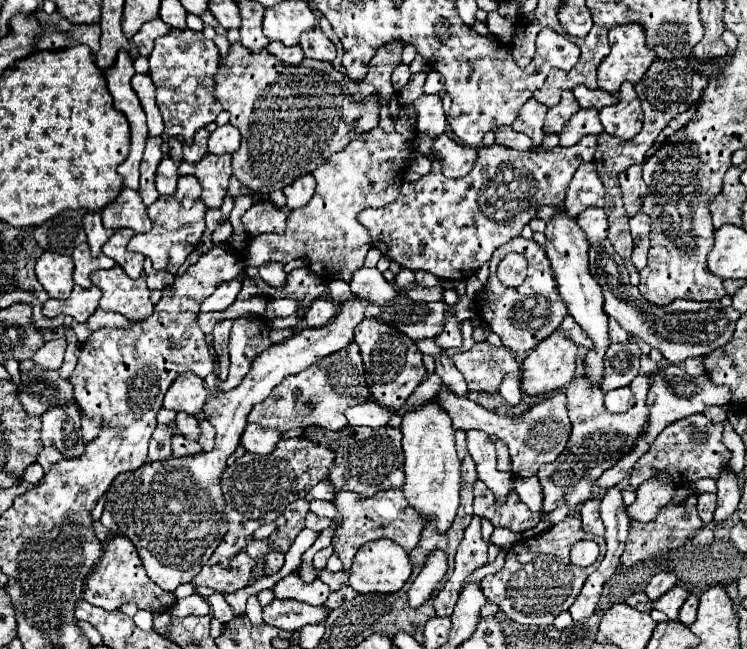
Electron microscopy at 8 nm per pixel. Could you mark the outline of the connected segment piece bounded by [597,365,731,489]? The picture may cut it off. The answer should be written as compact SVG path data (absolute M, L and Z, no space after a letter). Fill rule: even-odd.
M661 365L659 371L651 373L649 375L649 381L651 381L651 389L649 389L649 395L647 395L647 409L649 409L649 421L643 429L643 433L637 437L637 443L633 445L633 449L629 453L625 453L625 457L621 457L611 469L607 469L601 477L599 477L599 485L603 489L609 489L609 487L615 487L619 485L625 477L627 477L627 471L635 465L635 461L647 453L647 449L653 445L655 437L669 425L669 423L675 423L683 417L689 417L693 413L703 413L703 409L707 405L729 405L731 401L731 391L727 387L717 387L707 375L701 375L701 377L691 377L687 375L681 367L677 365Z

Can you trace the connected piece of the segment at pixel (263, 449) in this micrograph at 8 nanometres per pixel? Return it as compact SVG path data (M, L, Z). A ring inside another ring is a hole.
M247 423L245 431L241 435L241 445L249 453L267 455L275 449L279 439L281 439L281 433L277 429L267 429L267 427L259 427L255 423Z

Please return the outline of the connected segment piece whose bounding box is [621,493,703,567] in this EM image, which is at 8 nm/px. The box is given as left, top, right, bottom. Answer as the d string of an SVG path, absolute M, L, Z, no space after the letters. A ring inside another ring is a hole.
M693 493L691 497L687 497L687 505L675 505L673 501L669 505L665 505L657 519L653 519L651 523L639 523L639 521L631 521L631 529L629 529L629 537L627 537L627 545L625 551L621 555L621 565L623 567L633 567L641 561L647 561L649 557L661 555L661 553L669 553L671 549L679 549L681 545L685 545L699 529L703 527L703 521L697 513L697 495Z

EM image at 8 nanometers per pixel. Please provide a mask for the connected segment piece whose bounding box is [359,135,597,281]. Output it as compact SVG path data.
M595 135L583 137L573 147L519 153L501 145L479 147L477 161L467 177L445 177L441 162L432 160L431 171L419 181L403 183L399 197L379 209L359 213L359 223L369 229L373 245L389 259L411 271L423 269L445 281L471 277L493 251L519 237L523 227L545 205L561 207L577 167L595 155Z

